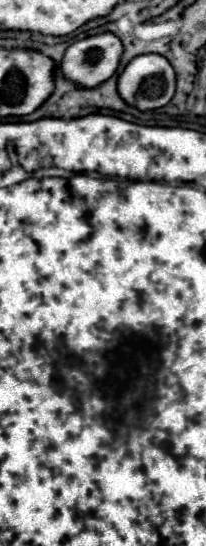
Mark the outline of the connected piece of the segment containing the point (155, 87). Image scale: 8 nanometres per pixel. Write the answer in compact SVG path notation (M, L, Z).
M159 54L135 56L119 74L117 90L129 106L141 112L161 108L175 94L175 70Z

